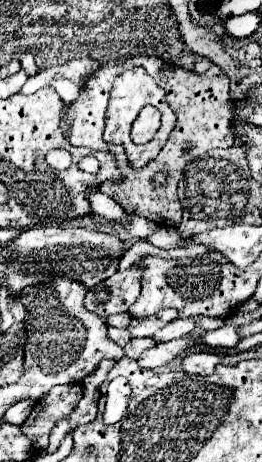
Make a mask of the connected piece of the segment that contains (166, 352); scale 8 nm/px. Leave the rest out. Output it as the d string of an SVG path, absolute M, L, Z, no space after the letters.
M185 335L181 339L167 341L167 343L159 343L159 345L155 345L155 347L151 347L151 349L141 353L139 365L145 367L145 369L163 367L169 361L173 361L175 357L179 357L185 349L191 349L191 347L195 347L195 345L193 345L193 339L189 335Z

